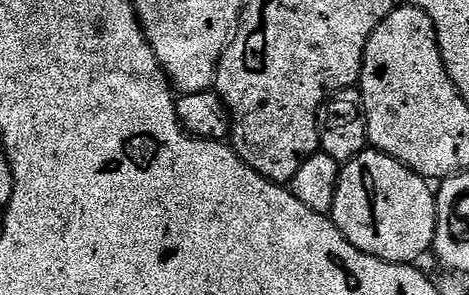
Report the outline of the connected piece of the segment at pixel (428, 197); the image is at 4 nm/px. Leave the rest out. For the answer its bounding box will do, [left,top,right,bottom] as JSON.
[329,150,437,265]

